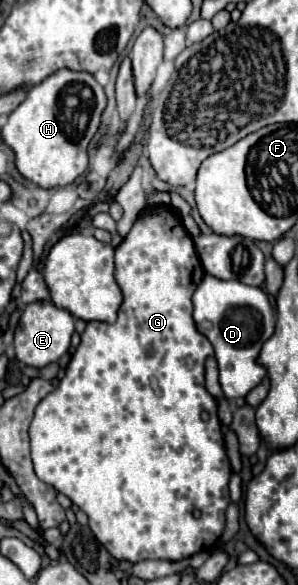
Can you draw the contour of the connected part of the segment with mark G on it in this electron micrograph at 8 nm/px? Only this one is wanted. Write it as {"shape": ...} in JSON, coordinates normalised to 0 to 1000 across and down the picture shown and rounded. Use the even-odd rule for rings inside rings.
{"shape":[[[507,354],[500,364],[466,371],[453,385],[440,388],[433,402],[413,409],[413,415],[386,426],[386,474],[413,501],[413,518],[393,535],[386,552],[346,552],[346,549],[299,549],[258,600],[238,610],[238,621],[218,634],[218,644],[198,651],[191,665],[164,672],[117,699],[117,713],[97,730],[104,747],[104,785],[117,795],[117,809],[138,822],[178,829],[198,843],[225,846],[272,874],[299,884],[299,904],[326,918],[332,928],[352,932],[366,949],[393,959],[433,959],[466,962],[487,956],[513,959],[614,959],[634,956],[654,945],[708,938],[728,921],[742,918],[755,904],[755,870],[768,863],[768,815],[775,815],[775,795],[755,774],[748,761],[748,740],[742,723],[728,713],[728,689],[721,679],[695,672],[688,665],[688,614],[715,607],[708,586],[654,562],[648,552],[648,497],[661,491],[654,480],[681,477],[681,456],[661,443],[661,429],[648,422],[648,409],[621,395],[601,364],[581,354]],[[668,870],[674,884],[654,887],[648,874]]]}

